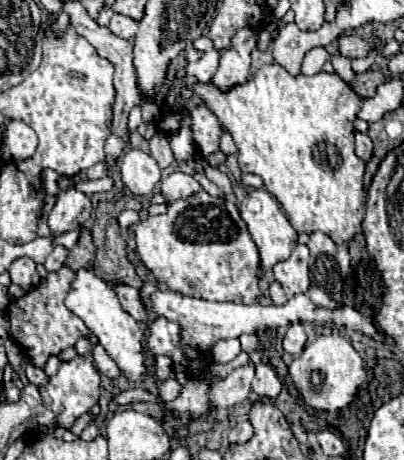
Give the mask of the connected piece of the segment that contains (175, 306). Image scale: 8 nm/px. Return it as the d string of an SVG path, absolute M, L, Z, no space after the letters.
M169 289L153 293L151 301L153 301L153 309L157 311L157 315L161 315L161 317L165 317L181 327L181 343L195 347L195 349L199 347L201 351L213 347L219 339L239 337L243 333L257 333L257 331L265 331L265 329L287 327L295 321L305 321L305 323L313 323L313 325L327 325L327 327L335 327L335 325L347 327L347 329L359 331L375 341L385 341L385 333L379 329L379 325L373 321L371 315L363 315L353 307L337 307L337 309L317 307L305 293L291 297L281 307L277 307L277 305L263 307L259 303L251 303L251 305L211 303L211 301L203 301L203 299L195 299L195 297L183 297L179 293L169 291Z

